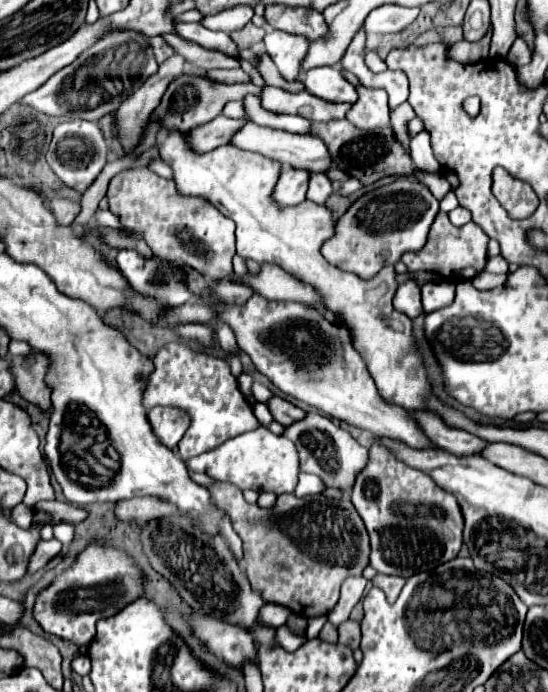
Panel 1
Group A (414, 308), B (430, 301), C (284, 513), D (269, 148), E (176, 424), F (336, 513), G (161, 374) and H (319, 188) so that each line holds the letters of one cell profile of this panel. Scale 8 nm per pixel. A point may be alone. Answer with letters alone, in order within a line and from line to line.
A
B
C F
D
E
G
H

